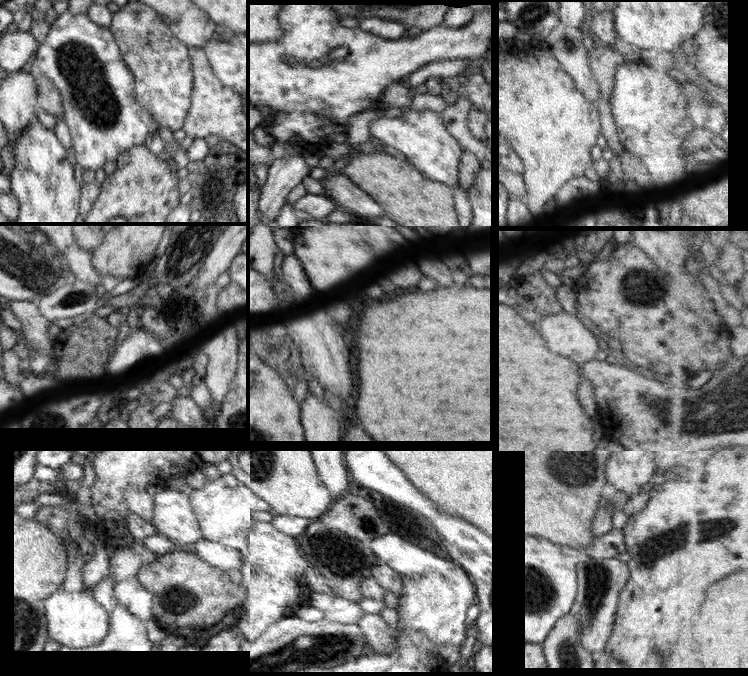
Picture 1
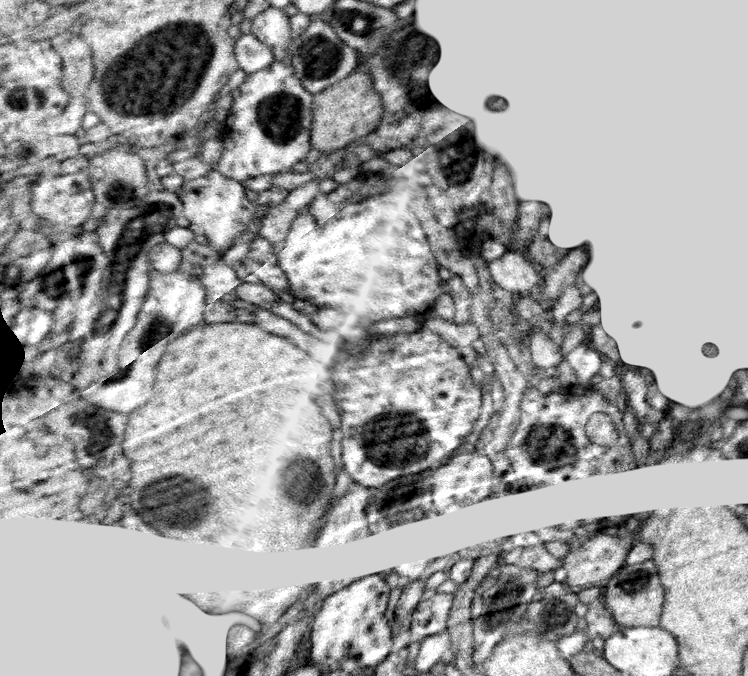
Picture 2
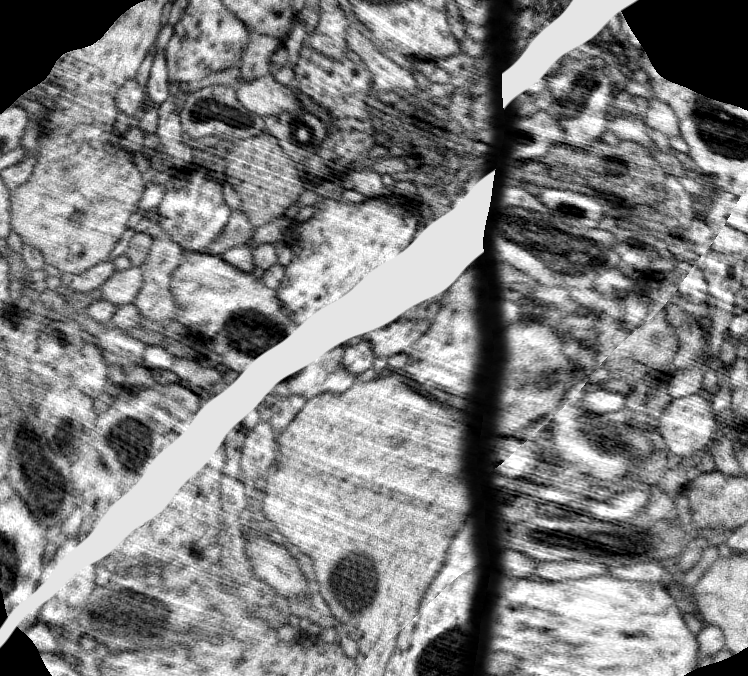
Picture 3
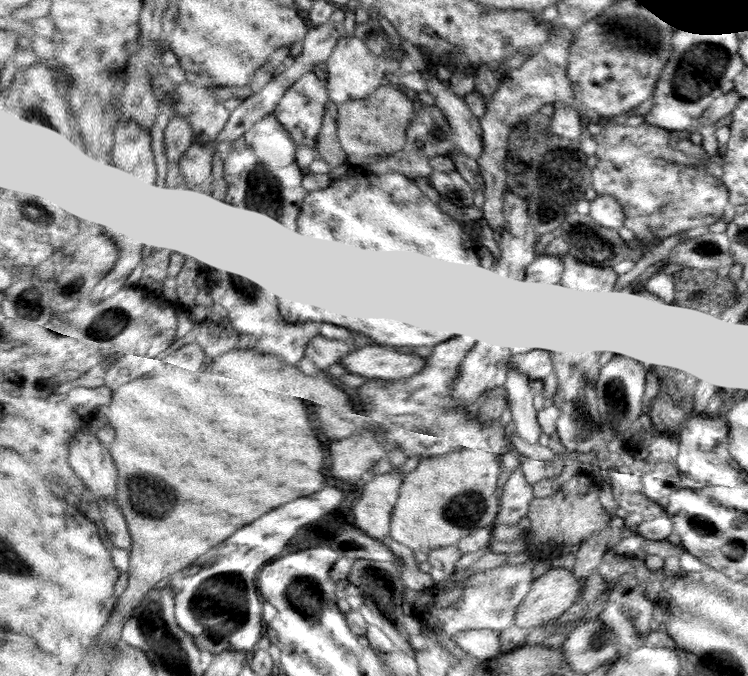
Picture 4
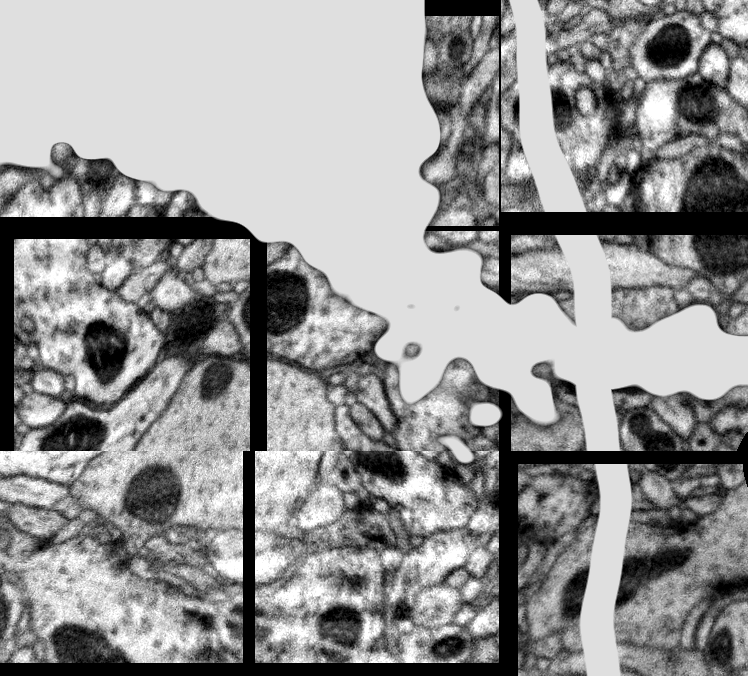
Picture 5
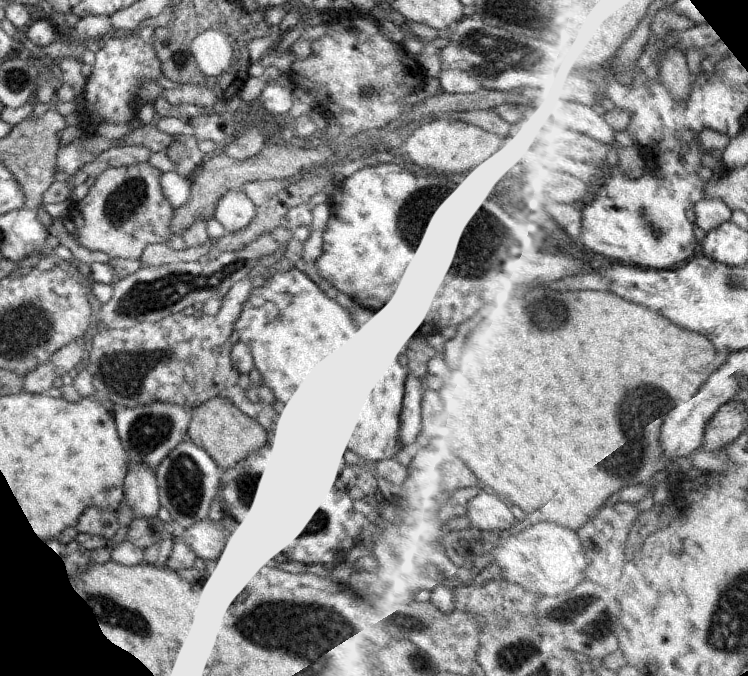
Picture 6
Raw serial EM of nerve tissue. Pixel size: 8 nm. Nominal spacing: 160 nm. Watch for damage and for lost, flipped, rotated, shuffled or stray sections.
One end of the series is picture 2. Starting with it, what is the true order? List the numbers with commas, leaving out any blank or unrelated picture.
2, 6, 5, 3, 4, 1

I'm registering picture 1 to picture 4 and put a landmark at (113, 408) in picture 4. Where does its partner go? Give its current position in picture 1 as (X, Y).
(583, 388)

